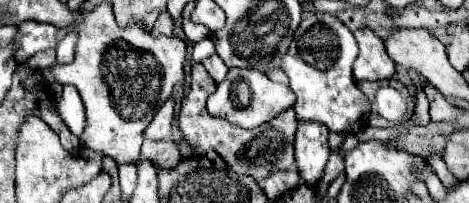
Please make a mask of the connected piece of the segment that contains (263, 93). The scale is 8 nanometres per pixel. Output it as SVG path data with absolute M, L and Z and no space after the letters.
M231 68L225 80L217 84L217 90L207 98L207 112L213 118L223 118L239 128L257 128L269 122L271 118L275 118L279 112L291 108L293 102L295 102L295 94L289 86L277 84L257 70Z

